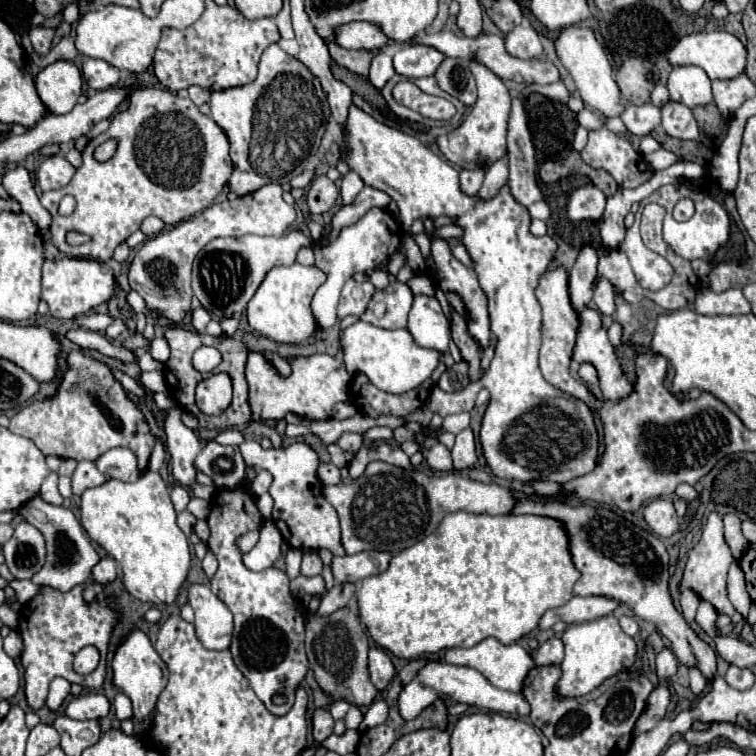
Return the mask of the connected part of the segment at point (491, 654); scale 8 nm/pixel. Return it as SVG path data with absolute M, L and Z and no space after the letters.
M489 637L483 639L481 643L477 643L475 647L469 649L447 649L445 653L445 661L451 665L465 665L465 667L473 667L479 673L483 673L495 687L505 689L505 691L521 691L523 689L523 681L527 677L527 673L535 667L533 657L517 643L511 645L501 645L497 639Z

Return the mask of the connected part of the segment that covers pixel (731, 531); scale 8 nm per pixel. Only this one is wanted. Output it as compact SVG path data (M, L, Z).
M727 513L723 515L723 523L725 523L725 541L731 547L733 557L741 557L745 553L745 549L749 547L747 539L741 533L741 519L735 513Z

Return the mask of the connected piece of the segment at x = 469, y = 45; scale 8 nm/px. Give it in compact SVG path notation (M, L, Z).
M443 29L439 33L431 33L431 35L423 35L421 39L417 39L415 43L423 43L423 45L429 45L433 49L437 49L439 53L443 53L445 57L459 57L459 59L465 59L465 61L477 61L477 63L483 63L487 69L491 69L497 77L501 79L509 79L509 81L515 81L515 83L541 83L541 85L547 85L547 83L555 83L559 81L559 71L553 63L547 63L547 61L523 61L523 59L517 59L513 55L507 53L505 49L505 43L499 35L493 35L493 33L481 33L477 37L465 37L461 33L453 33L449 29Z

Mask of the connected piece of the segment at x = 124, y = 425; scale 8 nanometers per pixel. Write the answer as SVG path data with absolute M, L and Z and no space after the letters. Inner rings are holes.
M73 349L67 355L67 371L61 377L61 383L57 387L55 397L43 399L43 401L35 401L35 403L23 407L17 415L11 417L9 429L13 433L17 433L17 435L31 437L35 441L35 445L45 455L55 455L59 459L71 457L75 461L83 461L83 459L95 461L95 457L103 455L105 451L109 451L113 447L127 447L127 449L131 449L135 453L141 473L147 469L149 455L151 455L153 445L155 445L155 439L153 439L153 435L149 431L149 425L147 425L147 421L143 417L143 411L139 409L137 403L133 403L127 397L127 393L121 387L119 379L115 379L111 365L85 355L81 349Z

